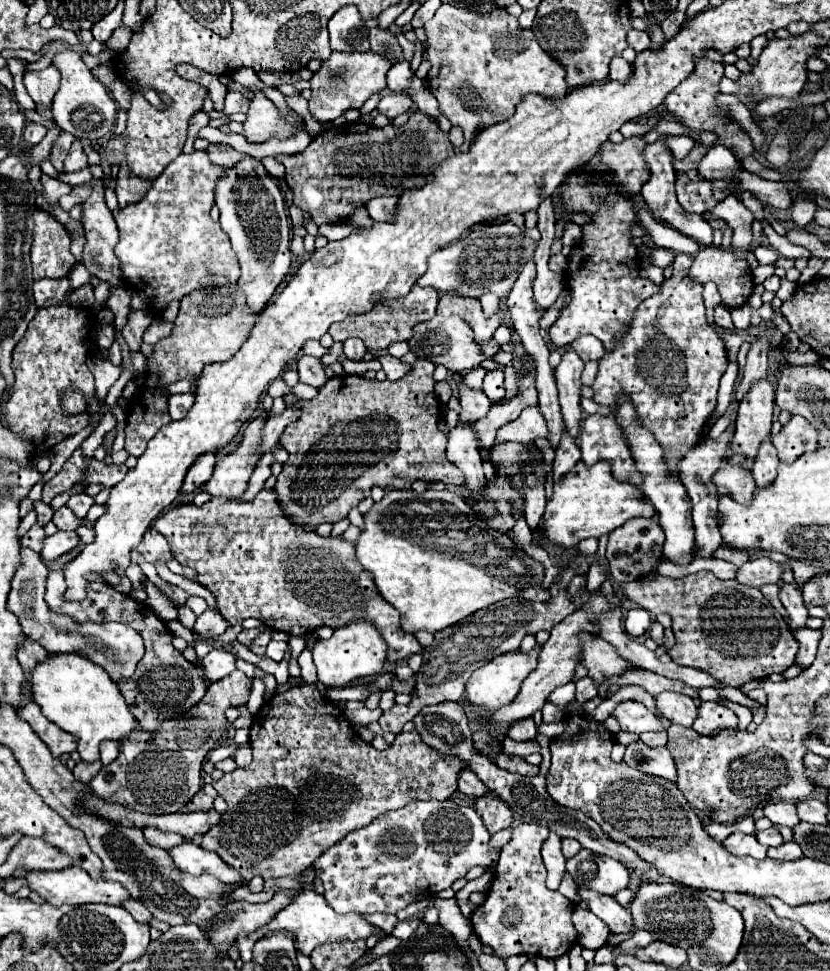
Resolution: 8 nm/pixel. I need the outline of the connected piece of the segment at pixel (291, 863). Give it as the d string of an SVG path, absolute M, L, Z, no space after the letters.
M314 685L290 687L266 701L254 715L250 745L254 751L252 763L248 767L236 767L232 773L212 783L218 795L224 797L228 809L222 813L220 823L204 835L202 847L216 851L242 875L262 875L264 879L306 871L328 847L350 831L410 801L450 799L458 787L460 771L466 769L464 759L432 749L422 741L418 731L400 733L386 751L376 751L370 743L362 741L340 705L322 697Z

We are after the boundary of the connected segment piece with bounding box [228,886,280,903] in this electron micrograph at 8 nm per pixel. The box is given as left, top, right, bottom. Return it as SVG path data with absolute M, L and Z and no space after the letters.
M246 886L238 887L235 889L230 895L228 895L228 898L231 900L246 900L250 903L261 903L266 902L270 900L273 895L279 891L280 888L276 887L274 889L270 889L268 891L262 891L260 893L253 893L249 891L249 889Z

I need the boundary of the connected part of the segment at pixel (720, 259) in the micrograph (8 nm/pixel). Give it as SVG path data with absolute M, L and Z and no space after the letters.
M702 247L694 257L690 277L706 283L714 281L726 307L740 307L752 295L754 283L744 259L718 247Z

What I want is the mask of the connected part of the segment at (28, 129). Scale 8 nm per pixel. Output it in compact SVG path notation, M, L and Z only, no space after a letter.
M26 123L26 127L24 127L24 139L26 139L26 143L28 143L30 147L38 145L44 135L46 135L46 127L44 127L44 125Z

